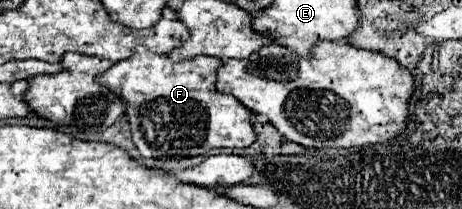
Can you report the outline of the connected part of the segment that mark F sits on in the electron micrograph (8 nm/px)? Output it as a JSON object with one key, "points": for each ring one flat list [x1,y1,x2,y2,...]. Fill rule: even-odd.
{"points":[[141,47,131,57,113,63,109,71,97,75,97,81,127,105,125,117,141,157,171,161,205,155,215,147,241,149,255,141,249,121,253,113,233,95,221,95,215,89,215,71,219,65,221,59,203,55,173,63,167,55,157,55]]}

